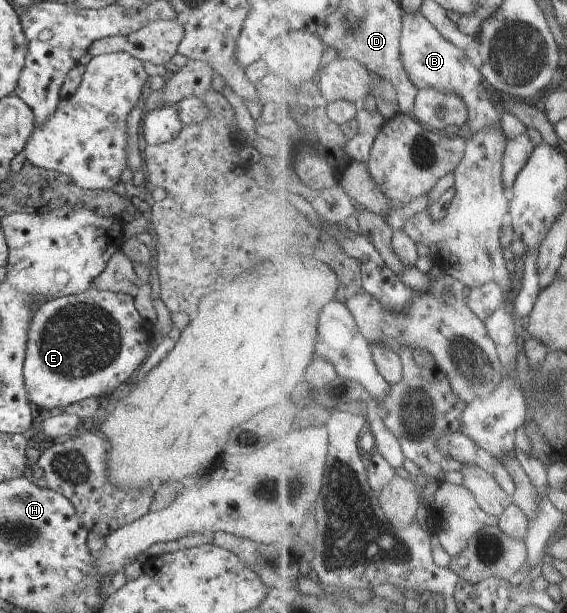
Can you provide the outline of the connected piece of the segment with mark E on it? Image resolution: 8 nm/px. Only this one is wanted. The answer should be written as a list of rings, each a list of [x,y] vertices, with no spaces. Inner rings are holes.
[[[94,287],[80,295],[62,296],[42,304],[32,317],[23,379],[27,397],[45,414],[64,411],[74,403],[120,391],[128,379],[146,360],[153,345],[154,325],[143,319],[127,294],[98,291]]]

